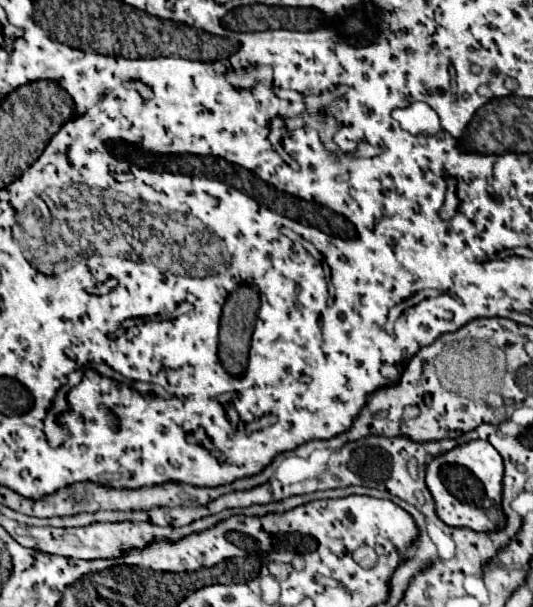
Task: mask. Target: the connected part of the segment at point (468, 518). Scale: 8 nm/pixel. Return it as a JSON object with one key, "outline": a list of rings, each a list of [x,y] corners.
{"outline":[[[470,440],[426,462],[426,486],[434,498],[436,516],[454,528],[472,528],[488,532],[504,526],[500,510],[504,464],[492,444],[484,440]]]}

